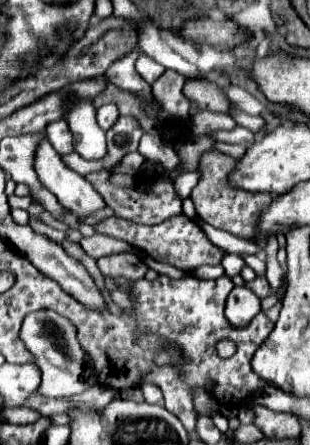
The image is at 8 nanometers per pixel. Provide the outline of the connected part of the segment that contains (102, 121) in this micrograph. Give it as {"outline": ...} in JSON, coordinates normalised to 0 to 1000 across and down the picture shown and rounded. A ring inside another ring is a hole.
{"outline":[[[345,231],[345,236],[326,236],[313,245],[313,276],[326,290],[352,290],[384,263],[384,249],[377,249],[377,236],[371,231]]]}

